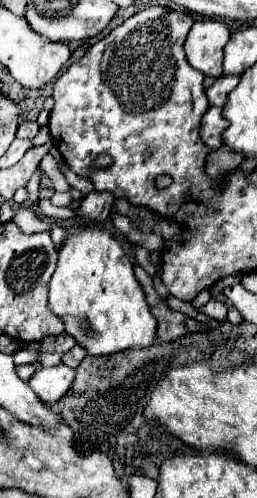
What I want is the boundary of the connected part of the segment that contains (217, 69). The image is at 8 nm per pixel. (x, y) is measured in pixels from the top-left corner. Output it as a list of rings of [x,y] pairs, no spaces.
[[[207,19],[195,21],[187,41],[185,41],[185,57],[191,67],[209,77],[223,75],[223,47],[229,41],[231,33],[225,23]]]

